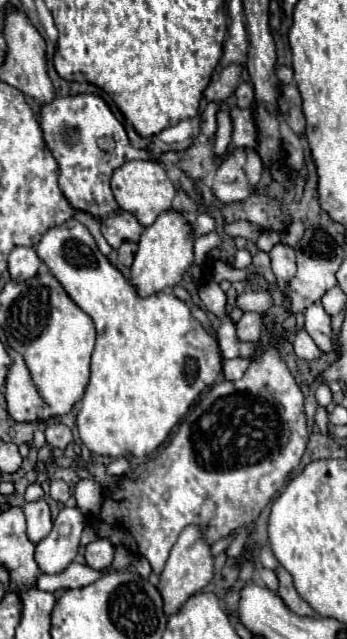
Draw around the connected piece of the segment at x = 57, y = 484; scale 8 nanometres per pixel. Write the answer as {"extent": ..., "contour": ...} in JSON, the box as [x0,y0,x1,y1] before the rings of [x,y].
{"extent":[51,481,71,503],"contour":[[[51,481],[51,497],[55,501],[61,501],[65,503],[69,497],[71,497],[71,489],[65,481]]]}

